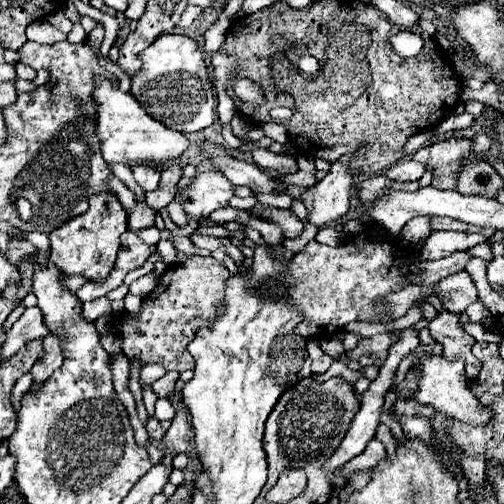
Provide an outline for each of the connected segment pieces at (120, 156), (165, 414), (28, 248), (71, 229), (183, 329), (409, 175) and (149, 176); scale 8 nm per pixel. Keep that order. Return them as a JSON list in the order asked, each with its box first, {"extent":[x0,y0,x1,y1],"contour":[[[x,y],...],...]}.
[{"extent":[91,79,189,163],"contour":[[[95,79],[95,91],[91,93],[97,105],[97,131],[101,143],[101,155],[107,163],[133,163],[137,159],[153,161],[177,161],[181,153],[189,147],[183,133],[165,127],[163,123],[149,117],[137,99],[119,89],[119,79],[111,83],[109,79]]]},{"extent":[157,399,175,421],"contour":[[[159,399],[157,401],[157,419],[165,421],[165,419],[173,419],[175,417],[175,407],[169,399]]]},{"extent":[7,239,37,263],"contour":[[[11,239],[7,243],[7,259],[9,263],[17,263],[19,257],[27,257],[27,255],[35,255],[37,249],[27,241],[27,239]]]},{"extent":[51,195,127,281],"contour":[[[93,195],[91,207],[87,215],[79,215],[79,219],[71,219],[71,223],[63,223],[51,231],[51,261],[65,273],[65,275],[83,275],[89,281],[105,281],[109,271],[115,265],[119,237],[127,231],[127,211],[121,205],[119,197],[113,195]]]},{"extent":[113,257,229,371],"contour":[[[189,257],[185,263],[167,267],[165,273],[161,275],[157,287],[141,301],[139,315],[135,315],[135,317],[127,317],[127,313],[117,315],[113,331],[121,337],[123,353],[129,359],[139,359],[141,365],[159,363],[167,371],[195,369],[195,359],[187,351],[187,345],[191,343],[191,339],[195,337],[195,331],[199,331],[199,327],[207,327],[207,323],[211,323],[211,319],[215,319],[215,307],[219,307],[219,303],[223,303],[223,279],[227,279],[227,275],[229,275],[229,271],[213,257]]]},{"extent":[383,157,425,181],"contour":[[[405,157],[397,161],[393,167],[389,167],[383,175],[391,181],[419,181],[423,173],[425,173],[425,167],[421,163],[413,161],[411,157]]]},{"extent":[131,165,161,191],"contour":[[[143,165],[131,167],[131,169],[133,169],[133,175],[135,175],[135,181],[137,181],[145,191],[157,189],[159,179],[161,179],[161,171],[155,171],[155,167],[143,167]]]}]

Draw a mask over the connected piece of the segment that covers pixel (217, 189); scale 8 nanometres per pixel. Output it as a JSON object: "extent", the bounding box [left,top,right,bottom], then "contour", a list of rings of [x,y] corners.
{"extent":[179,171,233,223],"contour":[[[221,171],[199,173],[185,189],[179,189],[179,203],[189,219],[195,223],[201,217],[207,217],[211,211],[225,207],[233,197],[233,185]]]}

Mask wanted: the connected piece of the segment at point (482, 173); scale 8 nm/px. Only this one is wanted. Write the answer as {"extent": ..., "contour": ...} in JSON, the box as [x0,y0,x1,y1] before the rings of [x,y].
{"extent":[455,155,503,199],"contour":[[[471,155],[471,159],[463,163],[463,171],[459,171],[459,183],[455,189],[463,195],[481,195],[495,199],[497,191],[503,189],[503,179],[487,161],[479,161]]]}

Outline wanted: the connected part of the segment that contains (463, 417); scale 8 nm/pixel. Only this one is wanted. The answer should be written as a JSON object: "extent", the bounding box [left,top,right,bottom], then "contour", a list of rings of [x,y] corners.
{"extent":[415,355,493,427],"contour":[[[419,355],[415,359],[415,373],[419,377],[419,391],[415,393],[415,399],[423,405],[435,407],[435,411],[453,417],[461,423],[469,423],[475,427],[483,427],[493,419],[493,411],[485,407],[469,389],[469,379],[465,375],[465,363],[463,359],[459,361],[449,361],[441,355]]]}

